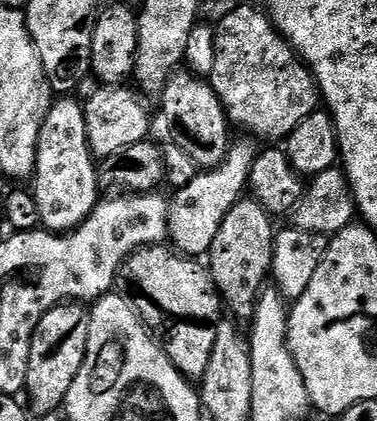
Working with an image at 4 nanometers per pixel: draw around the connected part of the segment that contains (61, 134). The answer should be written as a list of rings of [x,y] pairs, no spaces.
[[[61,97],[53,104],[39,133],[37,160],[31,180],[31,192],[38,205],[40,226],[50,233],[68,233],[81,226],[97,207],[99,167],[87,141],[85,108],[73,97]]]

